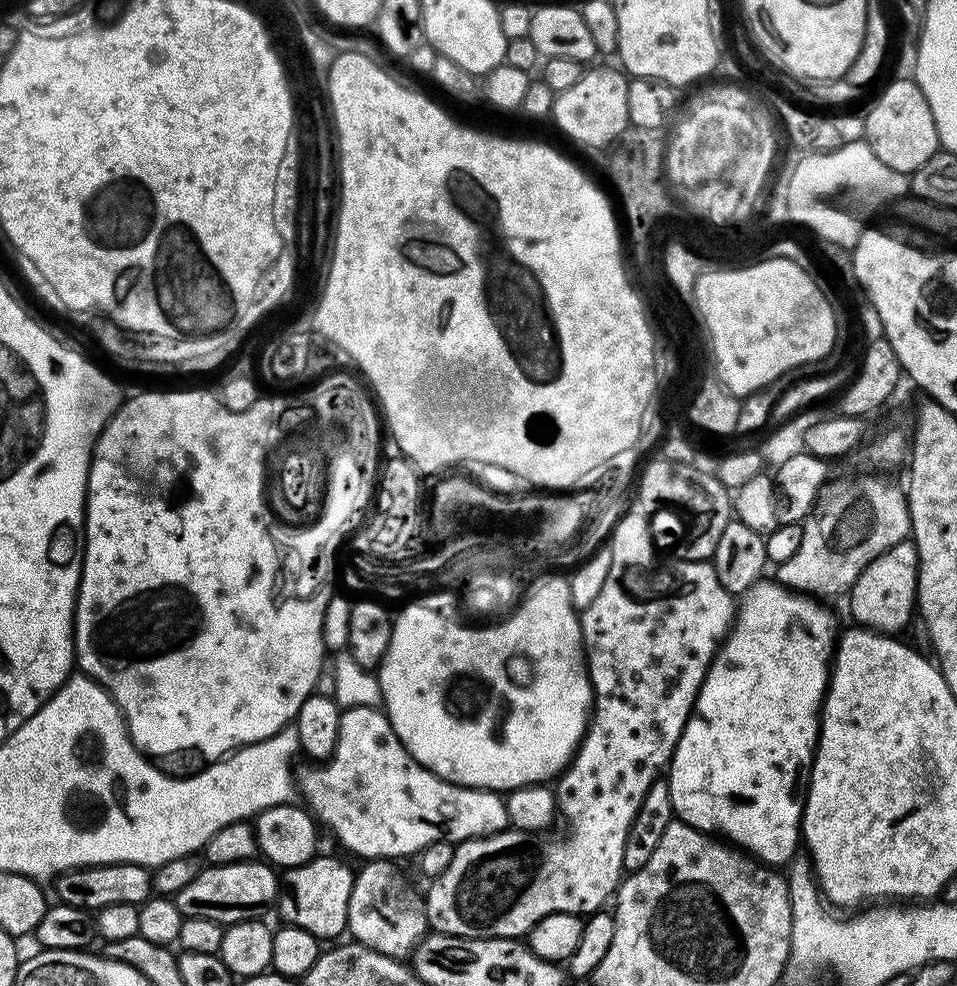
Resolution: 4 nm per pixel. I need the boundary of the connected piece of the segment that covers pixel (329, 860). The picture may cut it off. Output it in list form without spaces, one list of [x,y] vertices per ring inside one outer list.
[[[323,854],[317,855],[309,864],[287,869],[283,873],[282,887],[278,892],[278,909],[280,908],[280,916],[284,919],[281,921],[293,928],[306,930],[325,941],[328,939],[328,942],[343,937],[348,927],[347,907],[353,879],[353,869],[350,870],[342,861]]]

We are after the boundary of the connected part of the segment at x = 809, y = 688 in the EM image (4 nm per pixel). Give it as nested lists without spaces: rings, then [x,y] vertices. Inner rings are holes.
[[[768,578],[761,579],[760,583],[755,584],[741,599],[744,601],[739,601],[734,623],[712,660],[712,665],[708,667],[692,717],[686,722],[679,742],[676,743],[675,754],[672,755],[668,766],[670,774],[667,781],[672,799],[672,811],[684,823],[702,832],[719,834],[721,837],[729,836],[724,838],[731,841],[733,845],[739,846],[745,853],[751,854],[761,864],[781,866],[780,864],[784,863],[787,865],[797,855],[796,844],[798,848],[798,841],[802,836],[800,819],[796,817],[796,804],[792,804],[792,792],[798,788],[796,779],[800,774],[802,776],[812,764],[816,750],[816,737],[820,735],[820,709],[824,703],[824,693],[828,691],[828,677],[830,665],[834,659],[834,649],[838,643],[838,631],[836,632],[836,616],[824,605],[827,603],[811,595],[793,591],[779,582],[772,580],[771,582]],[[792,624],[797,624],[808,636],[792,636]]]

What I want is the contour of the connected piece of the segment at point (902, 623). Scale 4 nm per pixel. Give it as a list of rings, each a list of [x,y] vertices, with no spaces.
[[[906,539],[886,550],[866,570],[858,574],[851,591],[847,593],[848,608],[857,625],[881,634],[900,634],[917,611],[916,579],[920,573],[920,559],[916,546]]]

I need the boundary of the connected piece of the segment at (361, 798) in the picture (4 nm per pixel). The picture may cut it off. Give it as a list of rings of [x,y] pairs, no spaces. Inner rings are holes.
[[[345,707],[340,714],[340,729],[338,730],[338,742],[336,748],[333,749],[330,759],[321,763],[316,768],[299,769],[298,772],[298,792],[302,797],[303,803],[309,812],[321,825],[328,824],[330,831],[336,835],[336,840],[348,852],[353,852],[356,856],[364,856],[365,861],[372,860],[389,860],[399,861],[399,856],[415,857],[426,846],[430,846],[434,842],[442,842],[445,840],[453,846],[466,841],[476,840],[479,836],[493,836],[495,832],[502,832],[509,827],[510,821],[508,811],[504,805],[505,797],[498,792],[490,792],[487,788],[467,788],[461,784],[452,784],[449,780],[438,778],[430,770],[426,770],[416,761],[413,756],[409,756],[408,751],[404,749],[404,744],[396,737],[396,731],[392,728],[392,724],[388,720],[387,715],[379,707]]]

